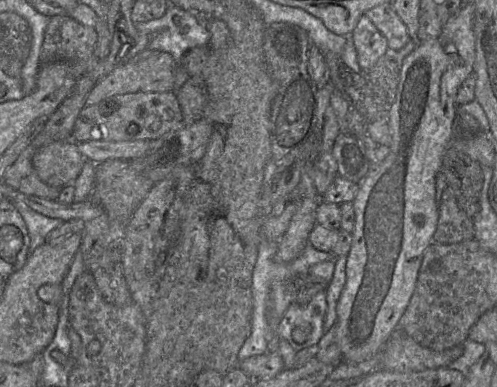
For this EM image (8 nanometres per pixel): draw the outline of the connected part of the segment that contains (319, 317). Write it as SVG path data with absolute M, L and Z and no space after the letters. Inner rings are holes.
M324 291L316 294L305 305L292 303L280 320L277 335L279 338L287 340L296 352L318 345L321 337L326 333L323 326L326 311L327 302ZM308 327L312 329L309 339L302 344L296 343L292 337L293 330Z

